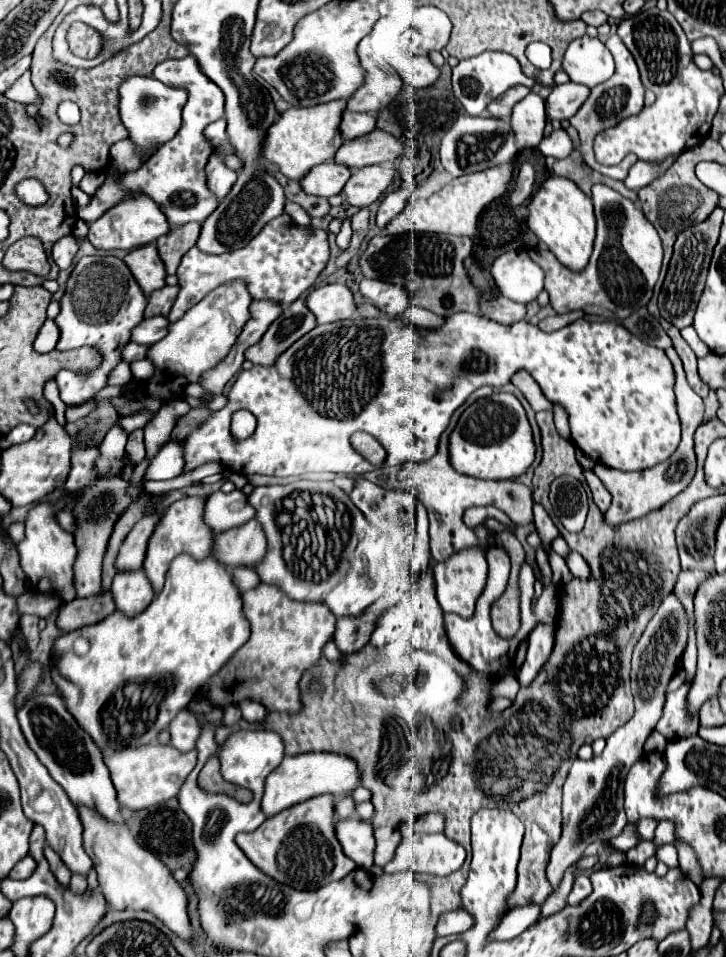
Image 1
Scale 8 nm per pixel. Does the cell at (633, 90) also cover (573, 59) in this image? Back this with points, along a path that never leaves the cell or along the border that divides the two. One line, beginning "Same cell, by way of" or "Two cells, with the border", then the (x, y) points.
Two cells, with the border (591, 88), (600, 85), (600, 83), (605, 83), (615, 73), (614, 58), (605, 43)

